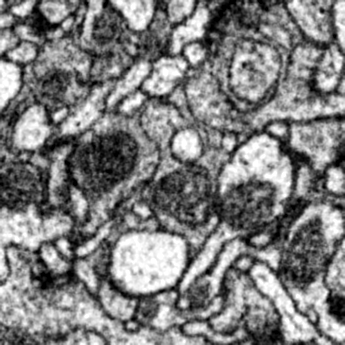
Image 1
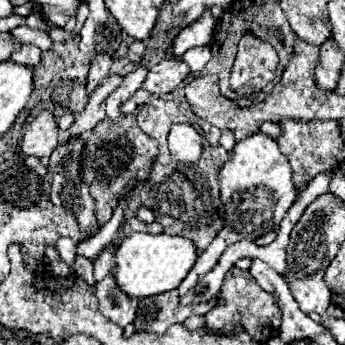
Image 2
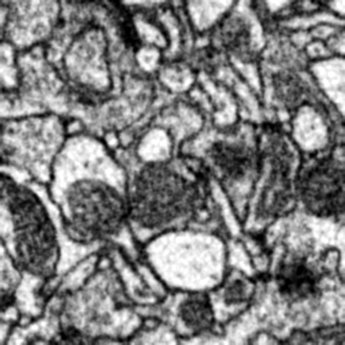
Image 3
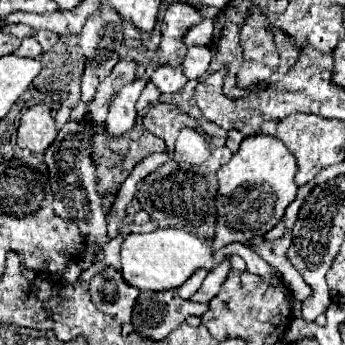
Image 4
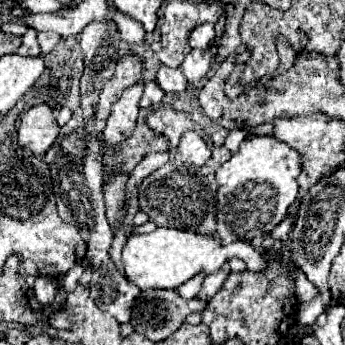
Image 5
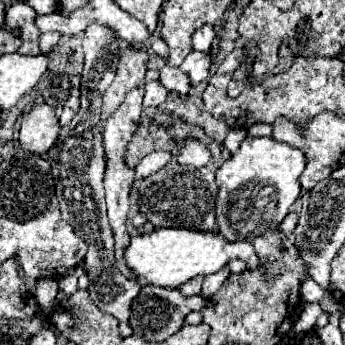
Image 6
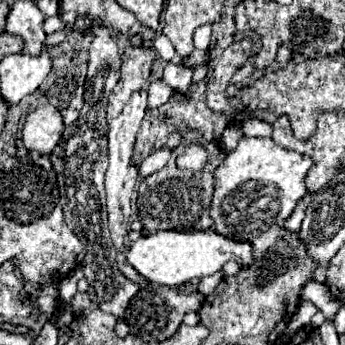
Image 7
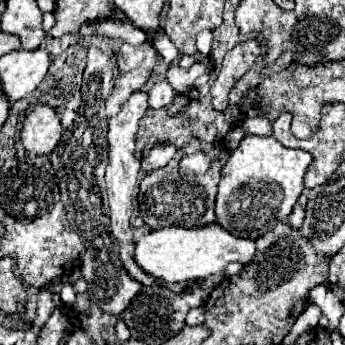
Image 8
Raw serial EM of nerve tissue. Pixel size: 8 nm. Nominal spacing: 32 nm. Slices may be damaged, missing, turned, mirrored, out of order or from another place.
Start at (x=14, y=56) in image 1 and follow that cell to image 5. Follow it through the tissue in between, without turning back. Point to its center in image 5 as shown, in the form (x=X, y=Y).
(x=30, y=47)

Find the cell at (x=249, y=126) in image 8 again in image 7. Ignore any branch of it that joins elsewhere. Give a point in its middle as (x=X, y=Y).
(x=253, y=127)

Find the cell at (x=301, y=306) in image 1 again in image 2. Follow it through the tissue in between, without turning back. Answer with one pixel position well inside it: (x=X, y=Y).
(x=315, y=241)

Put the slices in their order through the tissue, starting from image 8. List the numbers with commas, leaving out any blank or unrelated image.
8, 7, 6, 5, 4, 3, 2, 1

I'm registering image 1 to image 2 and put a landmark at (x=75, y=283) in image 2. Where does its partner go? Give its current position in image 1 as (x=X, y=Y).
(x=74, y=282)

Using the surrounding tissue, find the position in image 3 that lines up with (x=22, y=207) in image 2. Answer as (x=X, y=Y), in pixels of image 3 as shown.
(x=325, y=210)

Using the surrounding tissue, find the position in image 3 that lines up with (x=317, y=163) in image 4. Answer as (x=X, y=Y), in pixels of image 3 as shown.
(x=27, y=163)

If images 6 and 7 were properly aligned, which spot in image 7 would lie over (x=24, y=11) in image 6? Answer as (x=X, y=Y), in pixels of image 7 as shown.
(x=28, y=14)

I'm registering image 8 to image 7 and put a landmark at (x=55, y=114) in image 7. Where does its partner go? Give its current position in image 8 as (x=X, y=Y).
(x=52, y=115)

